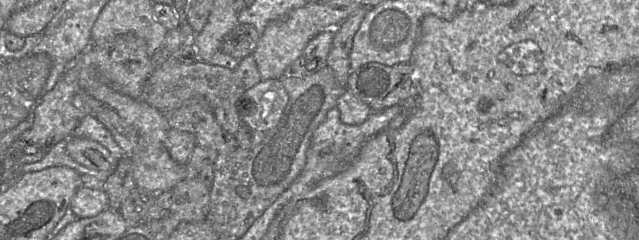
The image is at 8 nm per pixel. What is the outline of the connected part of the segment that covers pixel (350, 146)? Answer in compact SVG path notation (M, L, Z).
M397 104L387 109L371 112L361 124L347 125L341 122L339 110L336 107L332 108L312 136L305 167L297 179L300 182L316 184L347 170L356 160L362 146L385 129L397 116L400 109L401 104Z

